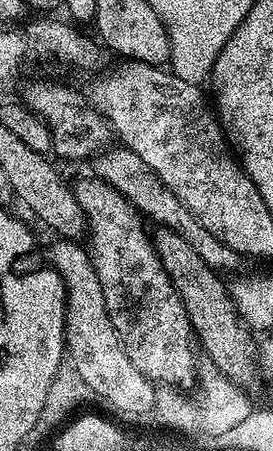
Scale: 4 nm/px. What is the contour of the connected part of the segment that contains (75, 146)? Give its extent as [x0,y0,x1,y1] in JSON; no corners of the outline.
[22,80,109,160]

